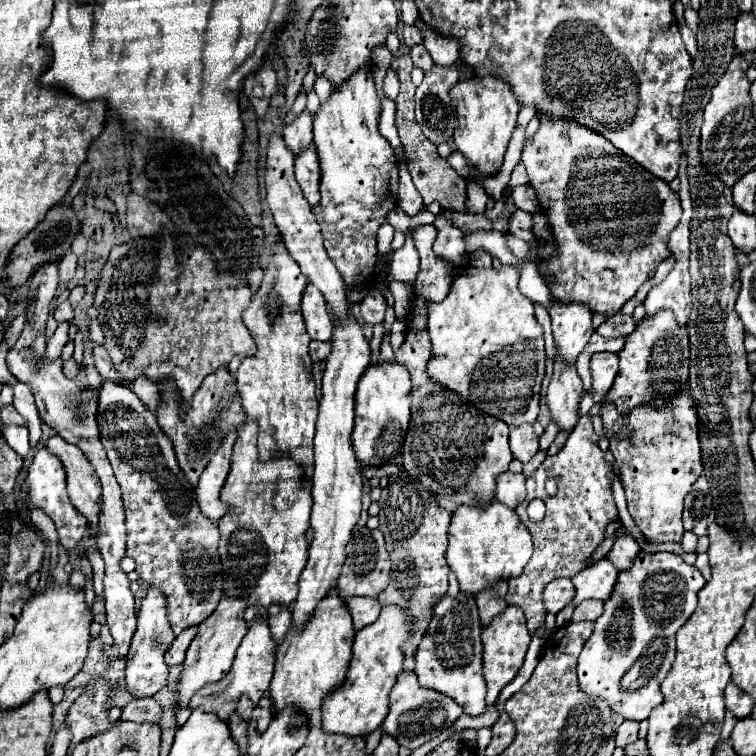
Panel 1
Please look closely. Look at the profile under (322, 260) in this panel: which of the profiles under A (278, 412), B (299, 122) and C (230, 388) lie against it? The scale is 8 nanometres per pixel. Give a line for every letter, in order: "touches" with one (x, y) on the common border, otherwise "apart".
A: touches (294, 260)
B: touches (287, 145)
C: apart

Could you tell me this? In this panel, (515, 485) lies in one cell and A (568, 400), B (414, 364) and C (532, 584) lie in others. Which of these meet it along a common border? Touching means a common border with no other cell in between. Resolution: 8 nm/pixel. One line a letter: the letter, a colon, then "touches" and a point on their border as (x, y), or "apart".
A: apart
B: touches (495, 482)
C: touches (525, 494)

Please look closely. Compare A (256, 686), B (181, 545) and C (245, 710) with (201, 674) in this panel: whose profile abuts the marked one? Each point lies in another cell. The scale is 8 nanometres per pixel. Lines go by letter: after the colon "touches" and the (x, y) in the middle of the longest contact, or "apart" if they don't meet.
A: touches (226, 673)
B: touches (211, 612)
C: apart

